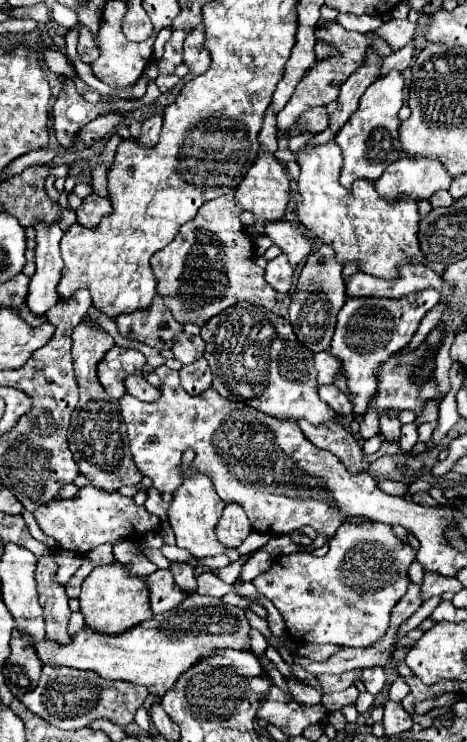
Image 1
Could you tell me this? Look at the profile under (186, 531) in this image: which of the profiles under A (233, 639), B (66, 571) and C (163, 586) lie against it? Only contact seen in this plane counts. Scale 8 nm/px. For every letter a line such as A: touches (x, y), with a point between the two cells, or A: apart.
A: apart
B: apart
C: apart

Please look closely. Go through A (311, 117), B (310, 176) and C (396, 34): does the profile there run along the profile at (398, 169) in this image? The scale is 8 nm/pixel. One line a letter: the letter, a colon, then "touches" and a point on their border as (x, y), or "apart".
A: apart
B: touches (395, 200)
C: apart

